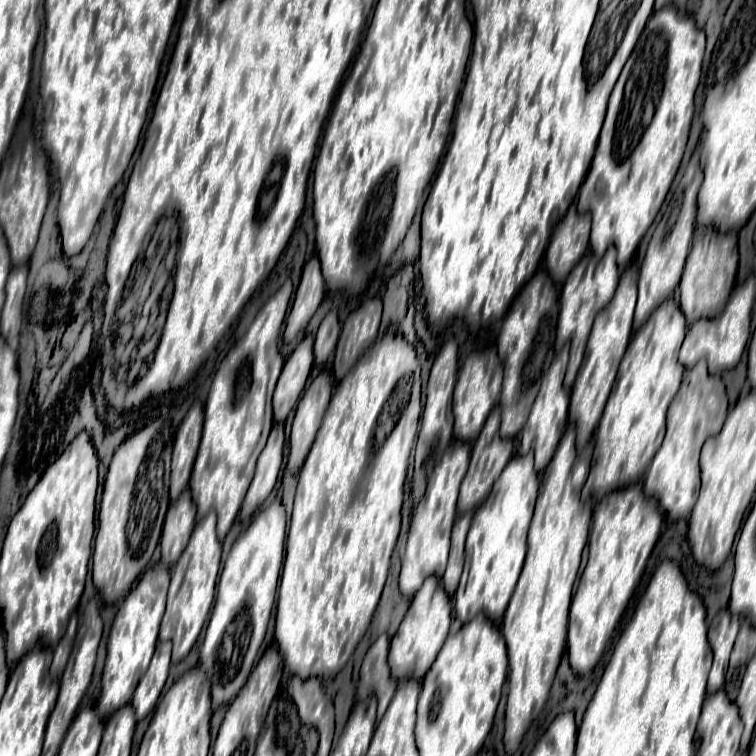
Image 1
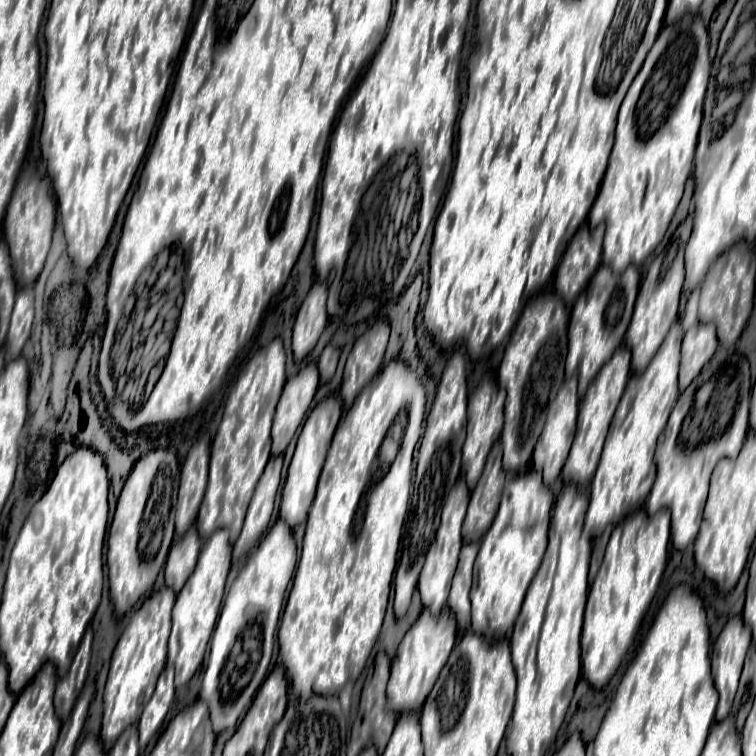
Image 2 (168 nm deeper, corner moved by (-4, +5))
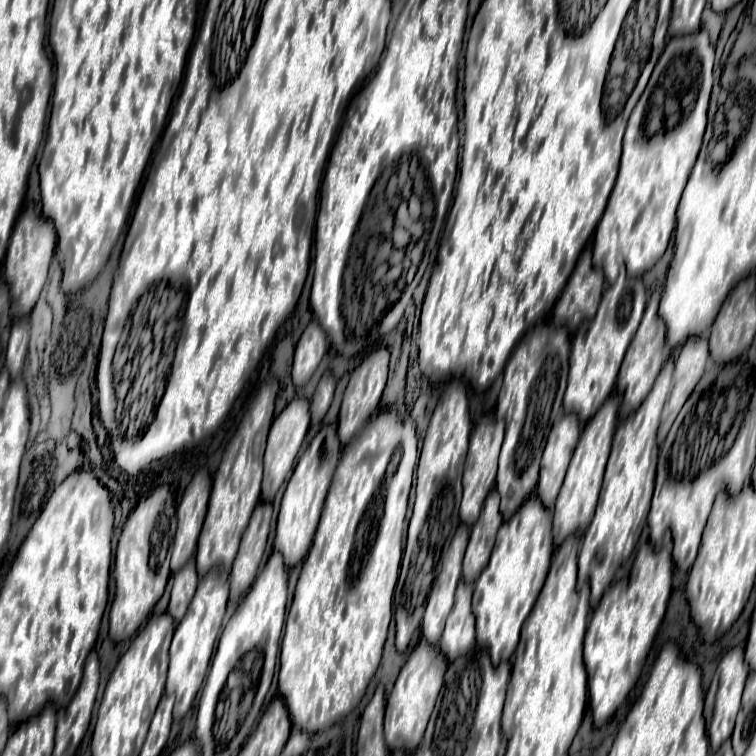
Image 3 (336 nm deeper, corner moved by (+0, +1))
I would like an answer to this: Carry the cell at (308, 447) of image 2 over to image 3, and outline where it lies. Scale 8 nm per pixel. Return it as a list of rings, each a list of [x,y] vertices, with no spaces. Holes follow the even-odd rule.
[[[323,425],[319,429],[319,433],[311,439],[309,447],[305,449],[305,453],[301,455],[301,459],[297,461],[297,465],[293,469],[293,475],[287,483],[287,489],[285,489],[285,495],[281,501],[277,533],[275,533],[275,543],[273,543],[273,547],[283,555],[287,567],[293,567],[299,559],[303,559],[311,547],[311,539],[313,539],[315,527],[319,523],[323,499],[327,495],[339,455],[341,455],[341,443],[339,443],[335,427]]]

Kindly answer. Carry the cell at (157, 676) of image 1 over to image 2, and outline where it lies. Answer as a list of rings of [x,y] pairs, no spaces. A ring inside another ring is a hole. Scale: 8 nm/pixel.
[[[167,665],[157,681],[157,689],[151,701],[145,705],[145,711],[139,721],[139,747],[145,751],[149,741],[161,733],[169,707],[173,703],[175,685],[173,685],[173,667]]]

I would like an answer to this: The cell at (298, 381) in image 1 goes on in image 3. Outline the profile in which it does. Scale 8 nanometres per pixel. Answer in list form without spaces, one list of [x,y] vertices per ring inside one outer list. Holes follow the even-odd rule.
[[[295,397],[293,401],[289,401],[285,405],[285,409],[275,417],[271,431],[269,431],[269,439],[267,439],[267,449],[265,449],[265,461],[263,461],[263,487],[261,487],[261,497],[265,501],[271,501],[277,493],[277,489],[281,487],[281,483],[291,475],[293,465],[295,465],[295,457],[301,449],[301,443],[307,435],[309,429],[309,421],[311,421],[311,413],[309,413],[311,401],[309,399],[301,399]]]

